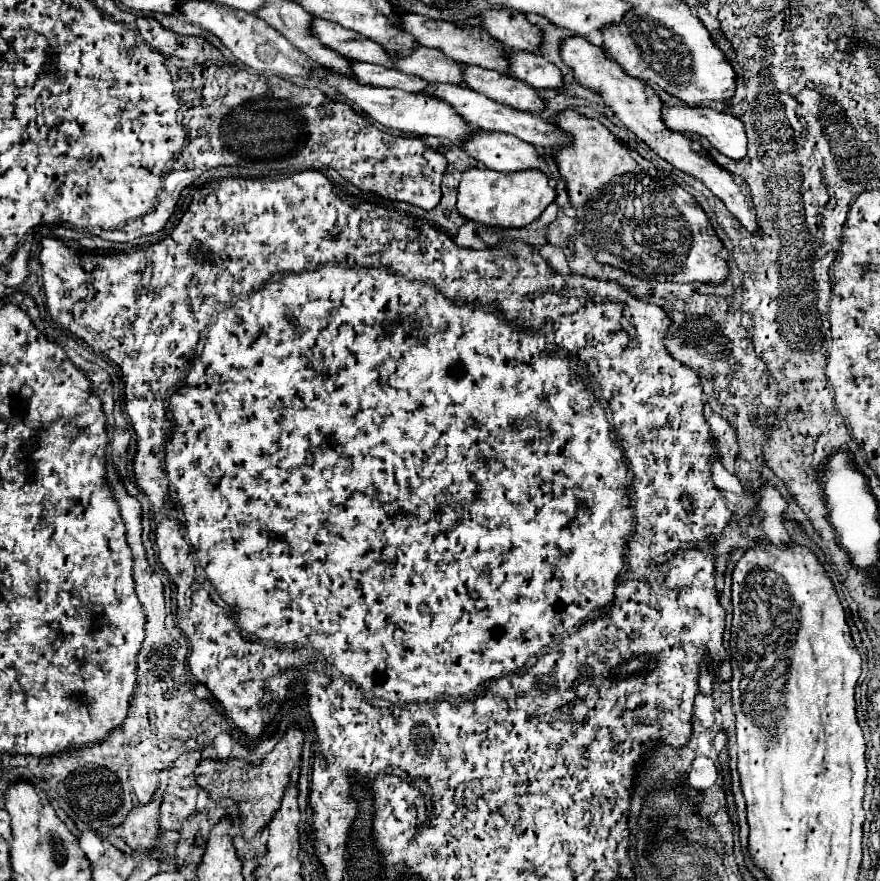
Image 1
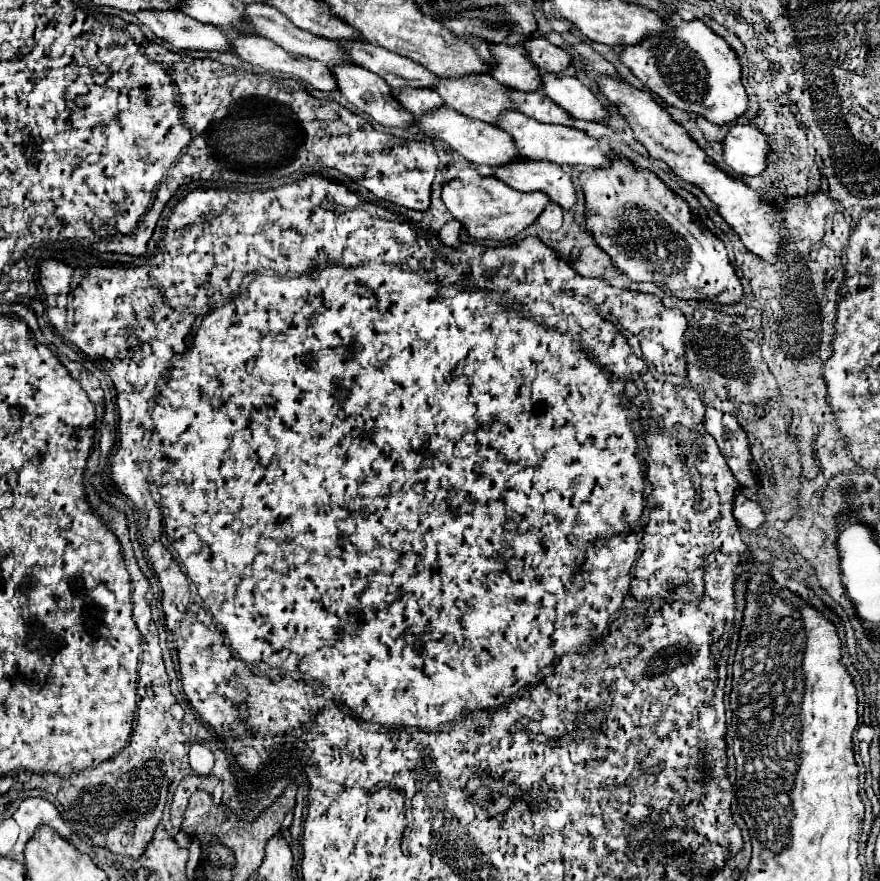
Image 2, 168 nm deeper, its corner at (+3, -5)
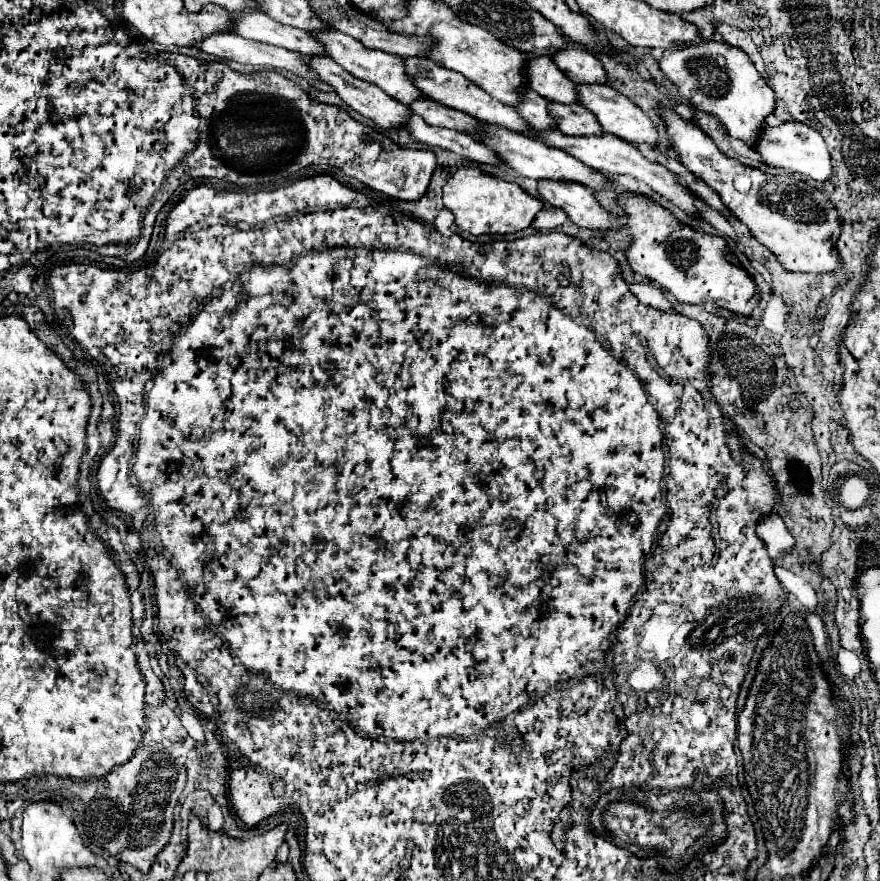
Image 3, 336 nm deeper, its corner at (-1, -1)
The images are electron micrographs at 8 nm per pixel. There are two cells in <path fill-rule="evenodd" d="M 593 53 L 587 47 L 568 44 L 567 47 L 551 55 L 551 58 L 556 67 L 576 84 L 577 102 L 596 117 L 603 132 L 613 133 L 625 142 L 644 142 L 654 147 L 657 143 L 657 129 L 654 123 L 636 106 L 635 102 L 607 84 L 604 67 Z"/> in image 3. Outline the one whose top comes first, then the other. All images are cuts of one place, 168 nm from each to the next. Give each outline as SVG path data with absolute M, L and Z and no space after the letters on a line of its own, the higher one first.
M568 44L551 55L552 61L574 84L607 83L604 67L594 52L587 47Z
M576 84L576 96L577 102L596 117L603 132L613 133L625 142L644 142L653 147L657 143L657 129L652 120L636 106L635 102L613 89L610 84Z

